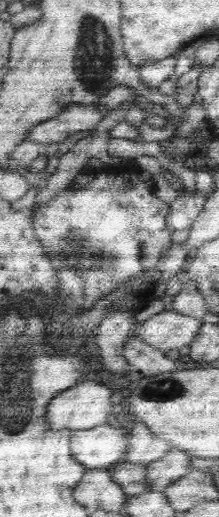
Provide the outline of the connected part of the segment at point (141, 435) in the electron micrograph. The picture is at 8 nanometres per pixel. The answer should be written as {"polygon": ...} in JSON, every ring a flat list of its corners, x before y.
{"polygon":[[140,422,129,423,129,445,122,462,148,464,164,457,170,449,170,442,158,438,148,426]]}

